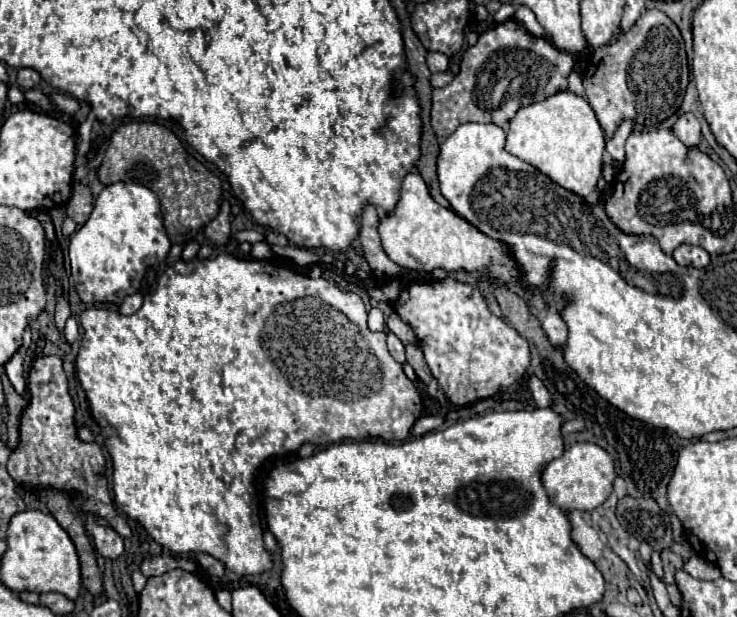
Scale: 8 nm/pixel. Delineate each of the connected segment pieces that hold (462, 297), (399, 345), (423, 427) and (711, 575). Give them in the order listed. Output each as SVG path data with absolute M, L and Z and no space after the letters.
M453 276L433 282L433 286L411 286L411 292L401 292L393 308L417 334L431 374L455 406L493 396L499 388L515 384L529 366L531 350L527 340L489 312L477 288L457 282Z
M387 332L387 346L389 346L389 352L391 356L403 364L405 362L405 350L403 350L403 342L393 334L393 332Z
M424 415L421 416L413 425L411 435L418 437L440 427L445 421L445 418L439 415Z
M691 556L691 558L687 560L687 564L685 564L685 570L687 570L691 576L699 578L699 580L715 580L715 578L721 576L719 568L713 566L711 562L707 562L707 560L701 558L701 556Z

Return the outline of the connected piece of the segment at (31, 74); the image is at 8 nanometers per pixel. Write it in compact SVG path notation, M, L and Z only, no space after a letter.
M21 68L17 72L17 82L19 82L19 86L23 90L31 90L31 88L35 88L41 82L41 76L35 70L31 70L31 68Z

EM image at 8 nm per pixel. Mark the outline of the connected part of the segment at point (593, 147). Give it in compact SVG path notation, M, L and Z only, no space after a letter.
M561 90L543 102L521 106L517 110L509 124L505 150L529 162L553 182L559 182L559 186L579 196L589 196L601 176L605 138L589 102L571 90Z

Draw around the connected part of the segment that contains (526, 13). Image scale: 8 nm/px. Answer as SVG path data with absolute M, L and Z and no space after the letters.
M521 6L521 8L515 12L515 20L517 20L529 34L535 34L535 36L539 36L539 38L545 36L545 28L537 22L535 14L533 14L529 8Z

